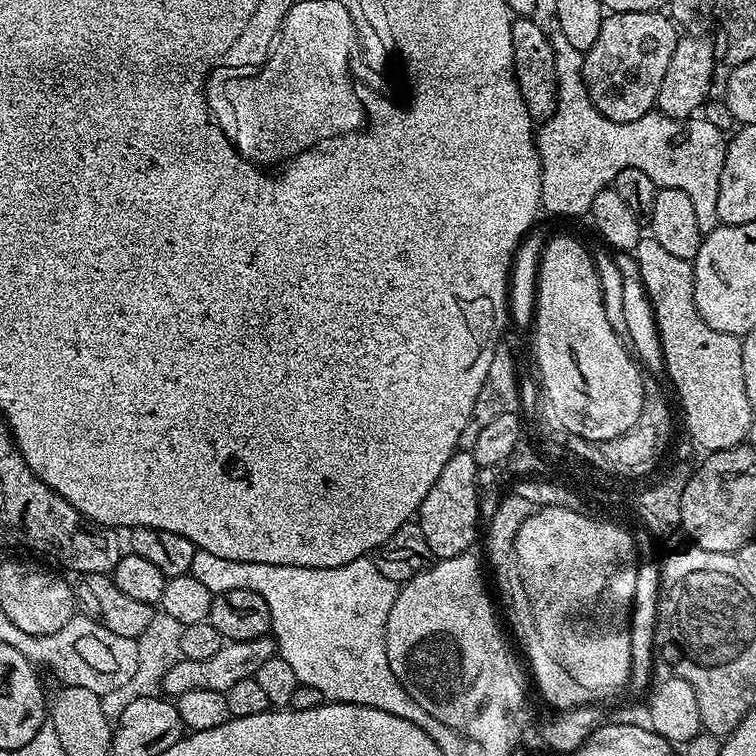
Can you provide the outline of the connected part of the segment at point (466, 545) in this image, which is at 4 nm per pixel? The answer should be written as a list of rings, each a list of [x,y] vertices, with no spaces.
[[[456,451],[450,462],[442,466],[442,474],[438,474],[434,486],[430,486],[430,494],[422,498],[418,522],[422,526],[422,534],[426,534],[426,542],[436,560],[449,560],[473,547],[471,544],[476,540],[476,523],[480,520],[482,495],[476,482],[476,469],[471,451]]]

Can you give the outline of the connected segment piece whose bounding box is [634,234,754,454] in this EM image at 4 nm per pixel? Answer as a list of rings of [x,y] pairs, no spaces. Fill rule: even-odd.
[[[650,234],[641,235],[634,255],[641,272],[641,282],[644,283],[644,290],[652,304],[656,328],[660,333],[666,376],[672,379],[672,384],[680,395],[680,404],[684,407],[684,424],[688,427],[693,442],[701,444],[708,454],[725,452],[728,448],[743,445],[748,439],[750,426],[754,423],[754,413],[746,398],[746,382],[742,382],[741,337],[722,334],[722,330],[706,326],[694,302],[694,274],[689,261],[669,254]]]

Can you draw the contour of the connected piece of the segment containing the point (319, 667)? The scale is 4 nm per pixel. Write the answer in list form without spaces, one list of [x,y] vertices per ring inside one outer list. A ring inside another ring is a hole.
[[[197,551],[194,554],[191,576],[198,578],[206,590],[213,594],[245,588],[254,590],[266,598],[270,606],[272,632],[278,649],[278,655],[294,669],[301,684],[320,690],[325,701],[337,704],[361,704],[378,710],[386,710],[422,730],[432,740],[440,730],[450,730],[446,722],[438,722],[434,714],[426,714],[410,694],[394,678],[390,670],[390,658],[386,654],[384,628],[388,624],[388,615],[396,601],[397,581],[386,578],[378,566],[368,556],[359,556],[354,562],[337,568],[299,568],[281,564],[247,564],[241,560],[218,558],[209,552]]]

